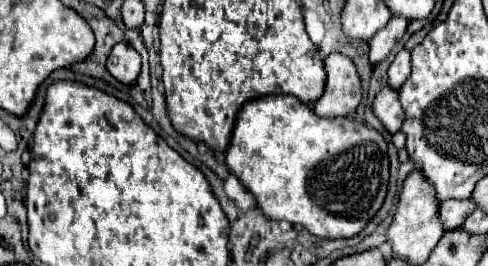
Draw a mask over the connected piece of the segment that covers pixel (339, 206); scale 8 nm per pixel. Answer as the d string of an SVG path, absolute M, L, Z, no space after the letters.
M268 95L268 97L260 97L256 101L248 101L242 111L238 113L238 121L232 133L232 143L226 149L226 165L230 167L230 171L246 185L246 189L256 197L258 207L264 211L264 215L268 215L268 219L280 221L286 219L296 227L308 229L310 233L314 233L316 237L322 239L342 239L342 237L356 237L378 213L378 209L382 207L386 193L388 193L388 177L390 177L390 159L388 159L388 143L384 139L382 133L378 133L376 129L368 127L366 123L358 123L352 117L334 117L334 119L326 119L326 117L318 117L314 113L314 109L310 109L306 103L302 103L300 99L296 99L294 95Z

